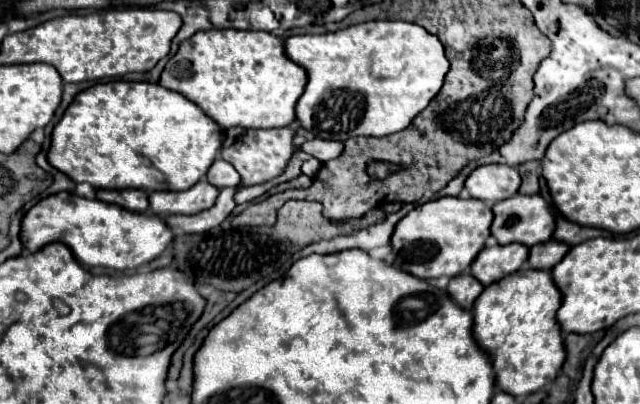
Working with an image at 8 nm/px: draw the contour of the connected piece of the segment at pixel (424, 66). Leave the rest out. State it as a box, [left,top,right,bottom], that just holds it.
[287,20,449,140]

